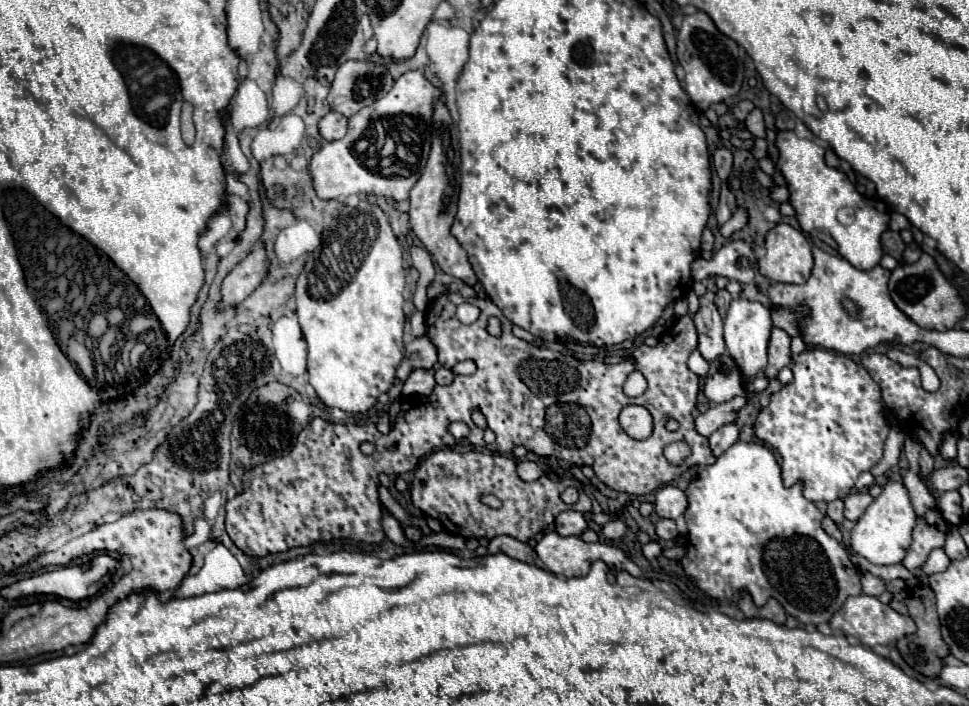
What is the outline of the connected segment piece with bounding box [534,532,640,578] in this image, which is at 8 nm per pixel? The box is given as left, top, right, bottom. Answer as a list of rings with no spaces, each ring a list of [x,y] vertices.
[[[548,532],[538,544],[536,544],[536,554],[538,558],[544,562],[546,570],[550,570],[552,574],[558,574],[558,576],[566,576],[566,578],[572,578],[572,576],[586,576],[588,570],[590,570],[590,564],[596,562],[596,560],[602,560],[606,562],[606,566],[610,566],[610,572],[618,572],[618,570],[626,570],[634,576],[640,576],[640,568],[624,554],[622,548],[618,546],[612,546],[612,544],[604,544],[604,542],[594,542],[594,544],[588,544],[584,542],[582,538],[578,536],[560,536],[556,532]]]

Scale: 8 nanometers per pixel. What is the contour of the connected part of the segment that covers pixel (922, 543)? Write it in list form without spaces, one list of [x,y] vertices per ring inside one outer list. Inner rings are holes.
[[[936,512],[916,518],[916,526],[914,526],[914,532],[912,532],[912,544],[906,550],[906,558],[902,560],[902,564],[908,570],[922,568],[922,564],[928,558],[928,554],[934,548],[942,548],[944,546],[946,532],[940,530],[938,518],[942,518],[942,516],[936,514]]]

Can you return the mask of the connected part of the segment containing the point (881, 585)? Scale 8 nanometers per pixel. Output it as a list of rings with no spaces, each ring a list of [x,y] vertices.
[[[864,572],[862,574],[862,590],[864,590],[864,594],[880,596],[886,590],[886,582],[878,576],[872,576],[870,572]]]

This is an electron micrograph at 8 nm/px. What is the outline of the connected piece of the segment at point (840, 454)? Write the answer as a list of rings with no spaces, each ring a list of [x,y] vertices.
[[[806,348],[792,362],[792,384],[772,394],[770,404],[760,410],[756,418],[756,436],[768,446],[776,448],[782,456],[782,478],[786,486],[802,480],[804,496],[812,502],[832,502],[846,498],[862,472],[876,466],[884,452],[888,424],[882,414],[882,396],[878,384],[870,374],[844,354],[828,352],[822,348]]]

